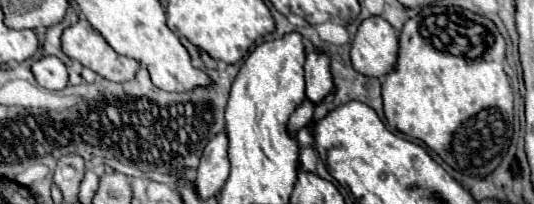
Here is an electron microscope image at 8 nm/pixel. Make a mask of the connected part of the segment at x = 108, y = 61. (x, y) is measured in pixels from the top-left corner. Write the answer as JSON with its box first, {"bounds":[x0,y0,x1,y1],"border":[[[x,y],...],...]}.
{"bounds":[61,19,139,81],"border":[[[79,19],[61,35],[63,51],[77,59],[81,65],[93,69],[109,81],[129,81],[135,77],[139,63],[119,55],[103,37],[89,25],[87,19]]]}

